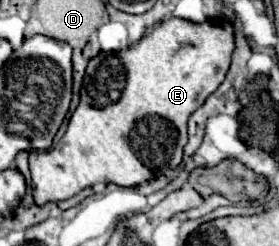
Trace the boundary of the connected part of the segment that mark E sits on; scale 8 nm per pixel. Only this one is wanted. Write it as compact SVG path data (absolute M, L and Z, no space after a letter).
M172 16L156 24L132 48L92 58L86 68L80 104L74 110L60 144L56 144L52 150L30 152L32 190L36 204L66 200L96 182L138 186L146 180L152 180L158 172L166 168L176 168L182 160L182 148L188 142L188 118L224 82L224 76L230 68L232 50L234 28L228 20L210 18L196 24Z

